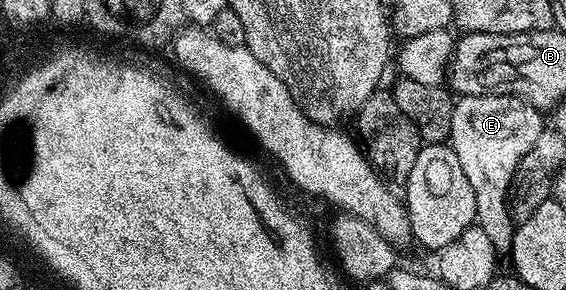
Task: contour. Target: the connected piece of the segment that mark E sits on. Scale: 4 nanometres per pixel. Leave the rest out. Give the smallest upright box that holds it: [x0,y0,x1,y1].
[448,95,547,254]

